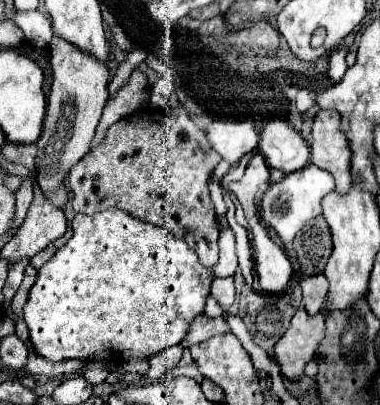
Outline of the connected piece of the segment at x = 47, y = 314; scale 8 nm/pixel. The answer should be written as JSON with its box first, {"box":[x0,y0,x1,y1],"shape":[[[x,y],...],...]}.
{"box":[24,207,212,363],"shape":[[[112,207],[108,211],[96,213],[96,215],[76,215],[72,221],[72,237],[68,239],[66,245],[62,245],[56,255],[44,263],[38,271],[38,279],[34,283],[34,287],[30,289],[28,295],[28,303],[24,305],[24,319],[28,323],[28,331],[30,331],[30,341],[36,349],[36,353],[48,361],[66,361],[66,359],[82,359],[82,361],[108,361],[108,363],[126,363],[130,359],[148,359],[164,349],[170,349],[174,345],[178,345],[184,335],[188,333],[190,323],[194,321],[196,315],[200,315],[204,311],[204,303],[206,297],[210,293],[210,281],[212,281],[212,271],[208,271],[200,261],[198,255],[182,241],[176,239],[168,229],[164,227],[156,227],[156,225],[148,225],[144,221],[138,221],[134,217],[130,217],[128,213]]]}

